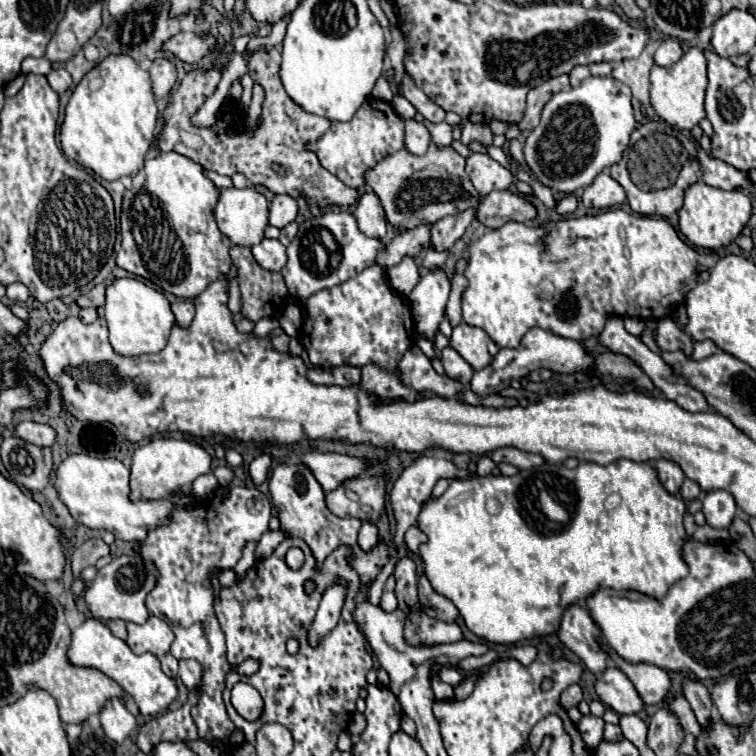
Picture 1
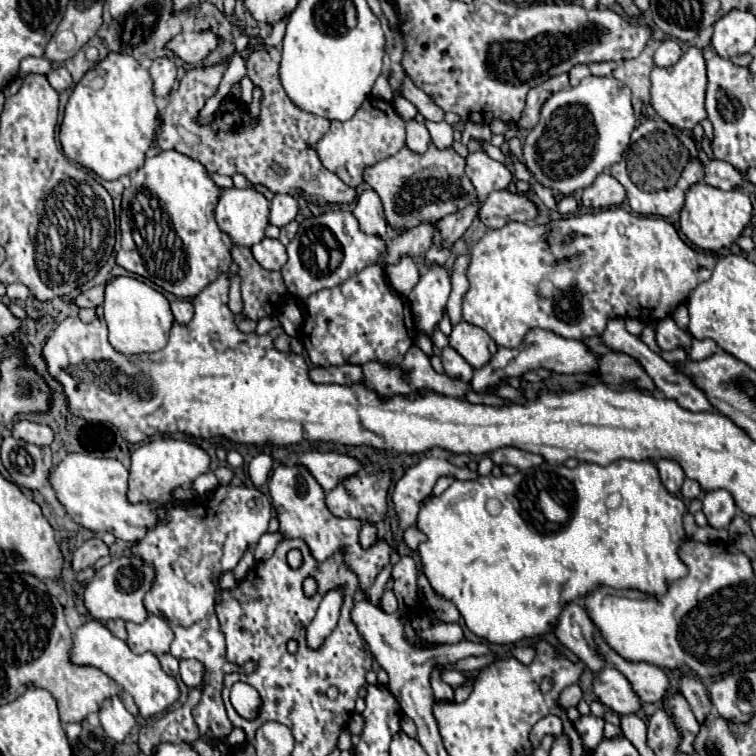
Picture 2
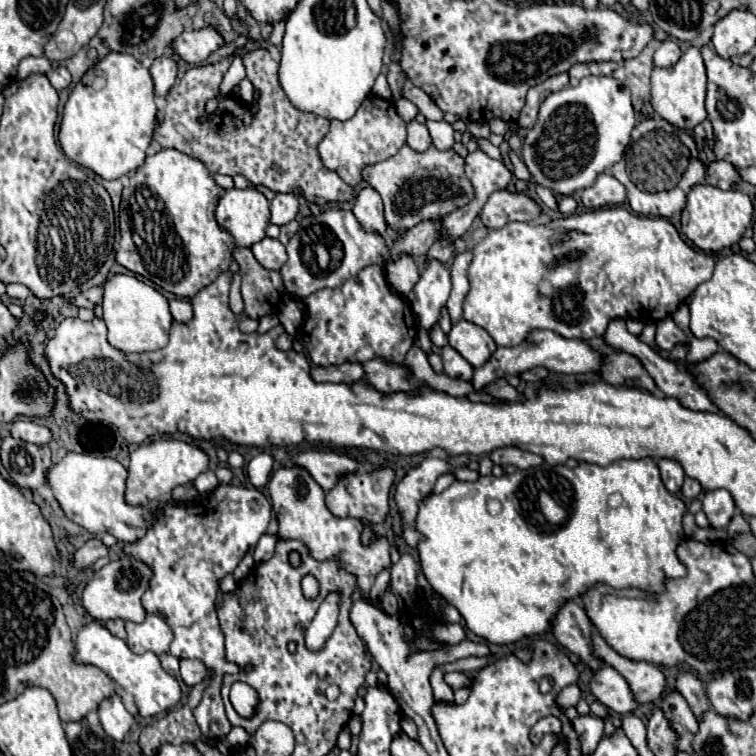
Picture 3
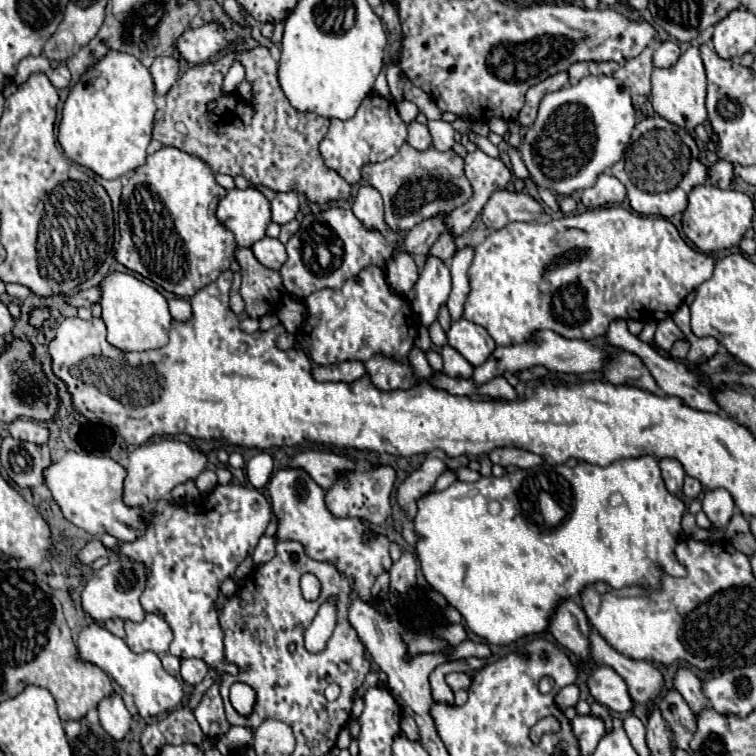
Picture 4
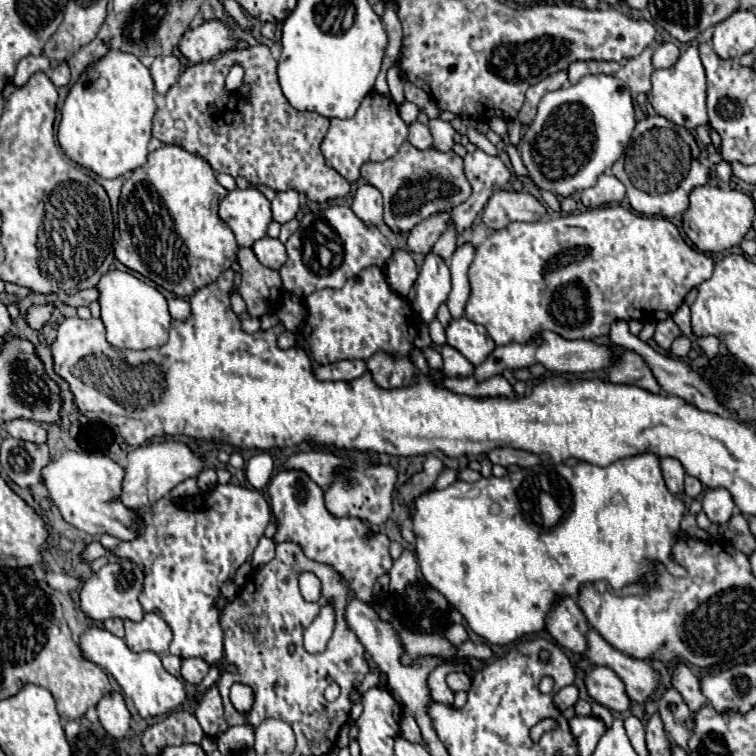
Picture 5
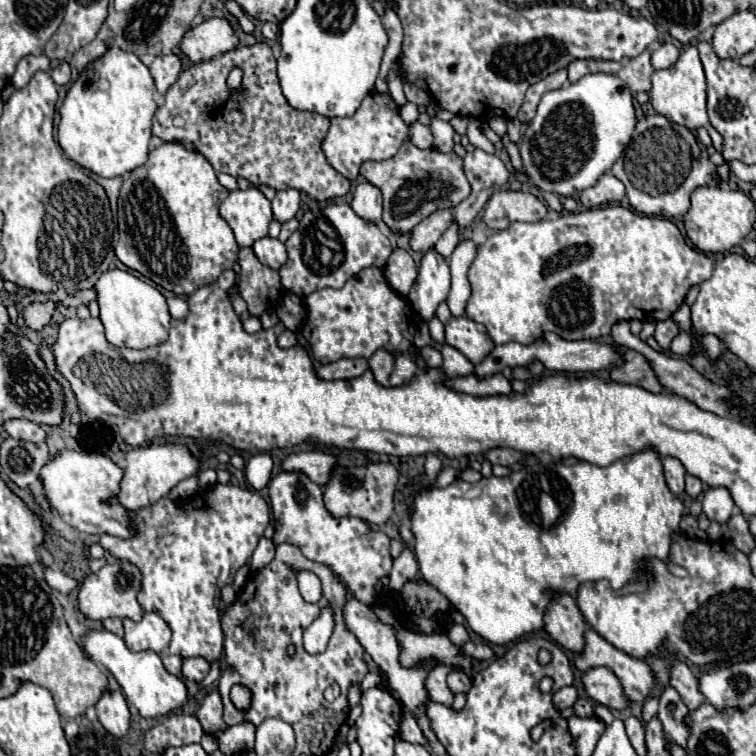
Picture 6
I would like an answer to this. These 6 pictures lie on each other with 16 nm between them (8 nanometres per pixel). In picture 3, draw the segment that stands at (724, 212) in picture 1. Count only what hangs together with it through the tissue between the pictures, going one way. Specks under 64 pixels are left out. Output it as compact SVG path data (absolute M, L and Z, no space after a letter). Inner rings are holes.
M696 184L686 194L686 206L682 210L682 232L686 238L704 252L718 252L740 240L744 230L752 224L754 208L752 200L738 190L720 190L710 184Z

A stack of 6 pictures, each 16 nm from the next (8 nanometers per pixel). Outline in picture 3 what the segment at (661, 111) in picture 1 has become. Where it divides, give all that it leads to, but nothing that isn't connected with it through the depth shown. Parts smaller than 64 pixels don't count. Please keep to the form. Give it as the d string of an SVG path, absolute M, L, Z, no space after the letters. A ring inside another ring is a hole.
M690 46L680 60L670 68L654 68L652 70L652 96L650 104L666 122L682 128L692 130L696 124L706 120L706 108L704 108L704 96L706 96L706 66L702 52L694 46Z

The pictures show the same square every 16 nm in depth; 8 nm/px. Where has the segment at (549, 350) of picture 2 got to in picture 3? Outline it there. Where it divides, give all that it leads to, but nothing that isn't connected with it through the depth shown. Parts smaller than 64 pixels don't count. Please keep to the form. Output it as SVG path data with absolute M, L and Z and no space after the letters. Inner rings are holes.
M534 330L528 334L528 338L514 348L498 348L492 358L482 366L474 370L474 378L472 378L472 386L474 390L484 390L488 384L504 378L506 374L510 376L520 376L522 372L530 370L530 368L538 368L544 366L550 372L558 372L558 374L582 374L582 372L592 372L600 368L600 354L594 352L586 342L582 340L566 340L550 330Z

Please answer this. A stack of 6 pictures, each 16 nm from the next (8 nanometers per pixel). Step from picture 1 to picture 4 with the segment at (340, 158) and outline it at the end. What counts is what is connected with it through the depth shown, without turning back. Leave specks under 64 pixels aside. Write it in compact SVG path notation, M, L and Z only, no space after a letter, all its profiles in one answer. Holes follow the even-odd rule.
M370 94L350 120L332 120L328 134L320 142L320 154L324 164L338 172L350 186L362 180L360 172L364 164L382 162L394 156L406 142L406 122L398 116L394 100Z

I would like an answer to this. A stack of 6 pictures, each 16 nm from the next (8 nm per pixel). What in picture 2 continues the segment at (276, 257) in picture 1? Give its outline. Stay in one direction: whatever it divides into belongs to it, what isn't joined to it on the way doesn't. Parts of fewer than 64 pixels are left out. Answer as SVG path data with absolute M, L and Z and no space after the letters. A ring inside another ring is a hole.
M264 238L252 246L252 254L256 262L266 270L282 270L286 264L286 248L280 244L280 240Z

